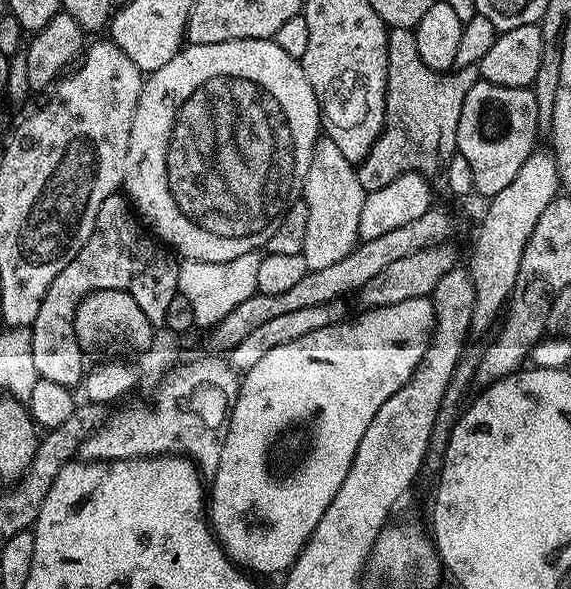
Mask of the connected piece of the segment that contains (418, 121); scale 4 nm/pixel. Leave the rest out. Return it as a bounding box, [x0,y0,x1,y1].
[355,27,480,192]

